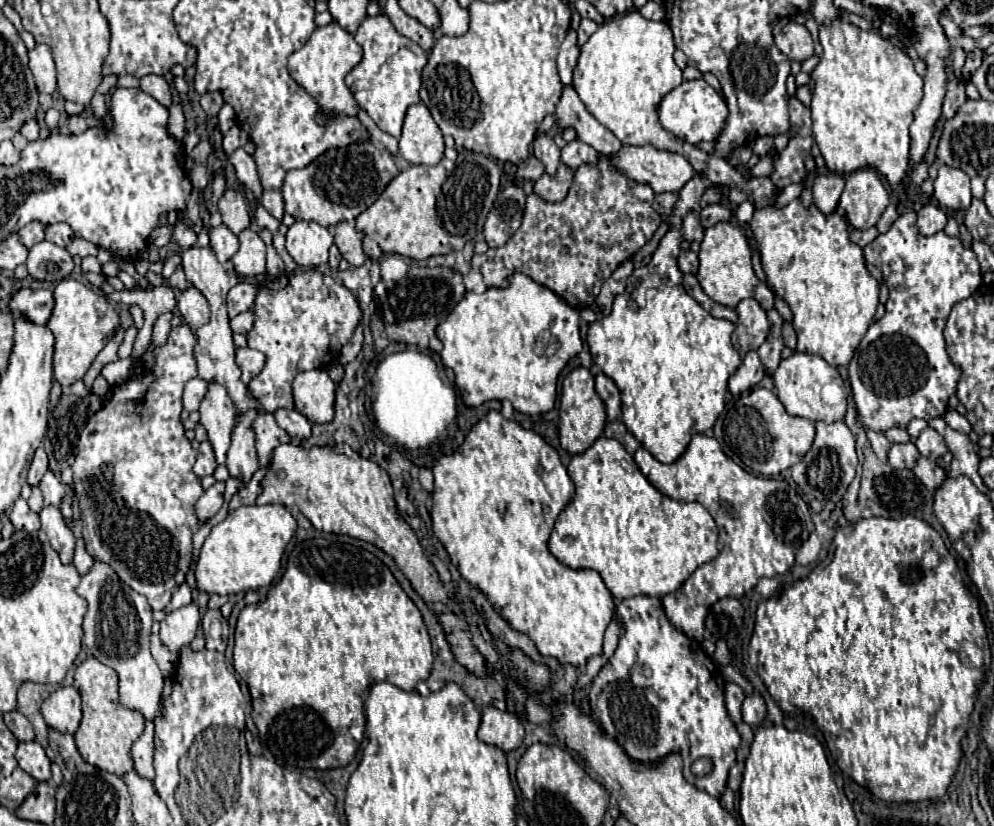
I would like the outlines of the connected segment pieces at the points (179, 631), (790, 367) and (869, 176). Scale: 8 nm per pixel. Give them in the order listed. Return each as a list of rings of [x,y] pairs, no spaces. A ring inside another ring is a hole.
[[[194,602],[178,610],[172,610],[160,622],[160,640],[170,652],[178,652],[180,646],[190,644],[194,640],[198,624],[200,624],[200,612]]]
[[[794,352],[790,358],[782,360],[778,370],[774,372],[774,386],[778,400],[784,404],[790,416],[808,418],[814,422],[822,420],[826,424],[840,422],[846,416],[846,392],[842,376],[820,356]]]
[[[860,168],[846,178],[846,188],[838,206],[844,208],[846,218],[854,228],[868,230],[876,226],[888,204],[890,192],[878,172],[872,168]]]

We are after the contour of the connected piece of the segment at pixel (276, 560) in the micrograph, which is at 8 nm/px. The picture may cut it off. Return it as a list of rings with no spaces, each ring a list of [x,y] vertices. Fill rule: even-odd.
[[[282,504],[240,506],[226,520],[216,524],[206,538],[196,564],[196,586],[208,594],[236,594],[268,586],[280,572],[280,560],[286,544],[292,540],[298,524]]]

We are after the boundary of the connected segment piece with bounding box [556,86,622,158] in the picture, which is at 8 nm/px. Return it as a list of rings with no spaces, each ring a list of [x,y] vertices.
[[[564,88],[562,98],[556,106],[556,118],[560,128],[572,126],[578,132],[578,140],[590,144],[598,154],[610,158],[610,154],[622,146],[622,142],[584,108],[574,88]]]

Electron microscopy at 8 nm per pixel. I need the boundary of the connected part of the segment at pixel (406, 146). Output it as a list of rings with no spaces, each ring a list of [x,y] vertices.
[[[422,102],[410,106],[406,112],[398,152],[410,164],[426,166],[436,166],[444,156],[442,132]]]

